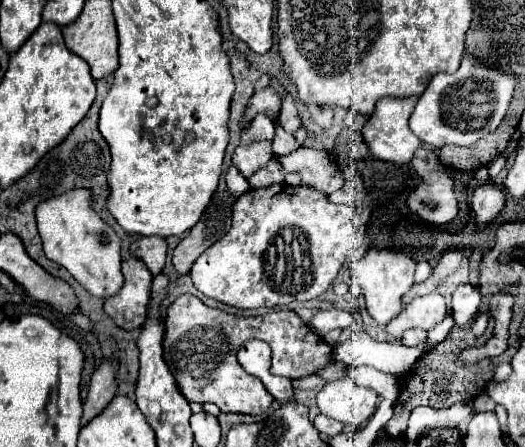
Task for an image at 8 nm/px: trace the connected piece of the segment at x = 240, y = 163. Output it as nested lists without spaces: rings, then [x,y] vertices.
[[[253,141],[249,145],[239,145],[233,153],[233,165],[239,167],[239,171],[249,177],[257,169],[261,169],[271,161],[273,149],[271,141]]]

